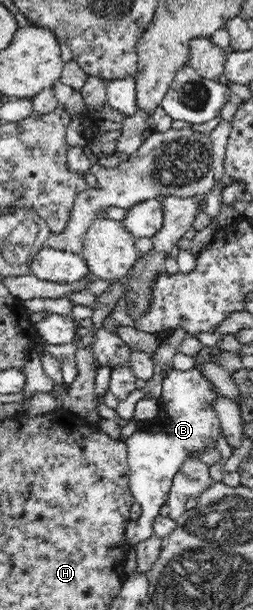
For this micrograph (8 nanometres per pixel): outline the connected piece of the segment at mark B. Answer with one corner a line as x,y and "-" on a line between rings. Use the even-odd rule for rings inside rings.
199,363
190,370
172,368
163,378
157,416
150,420
159,429
151,431
140,427
125,441
130,467
129,489
143,511
143,515
138,520
131,520
126,528
126,539
132,548
154,535
153,518
160,515
160,508
167,504
174,476
184,460
198,459
208,450
216,450
220,438
224,436
218,411
214,409
218,398
220,394
214,382
204,374

